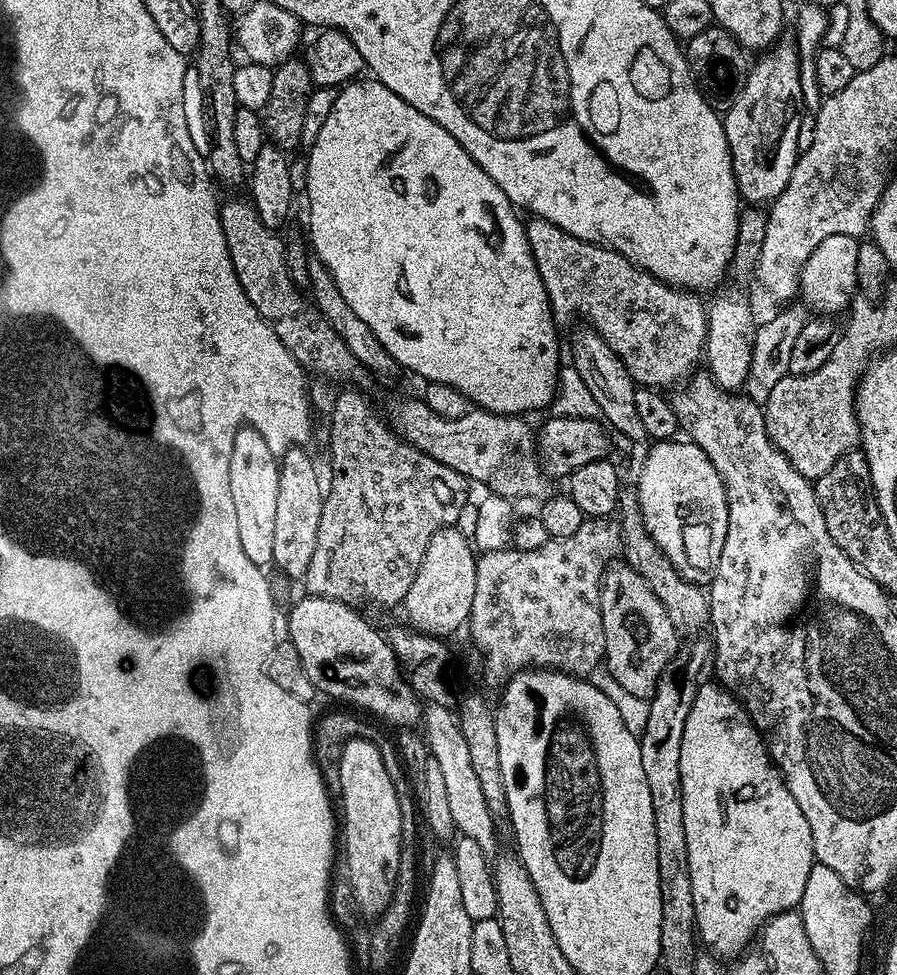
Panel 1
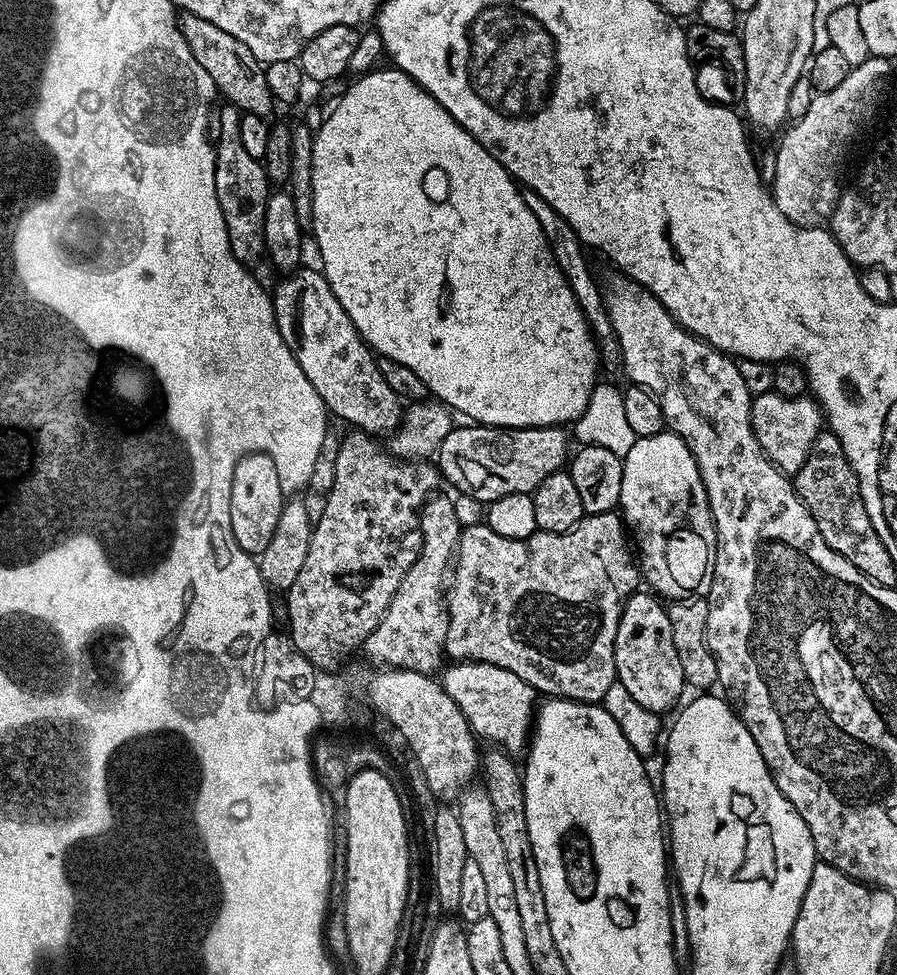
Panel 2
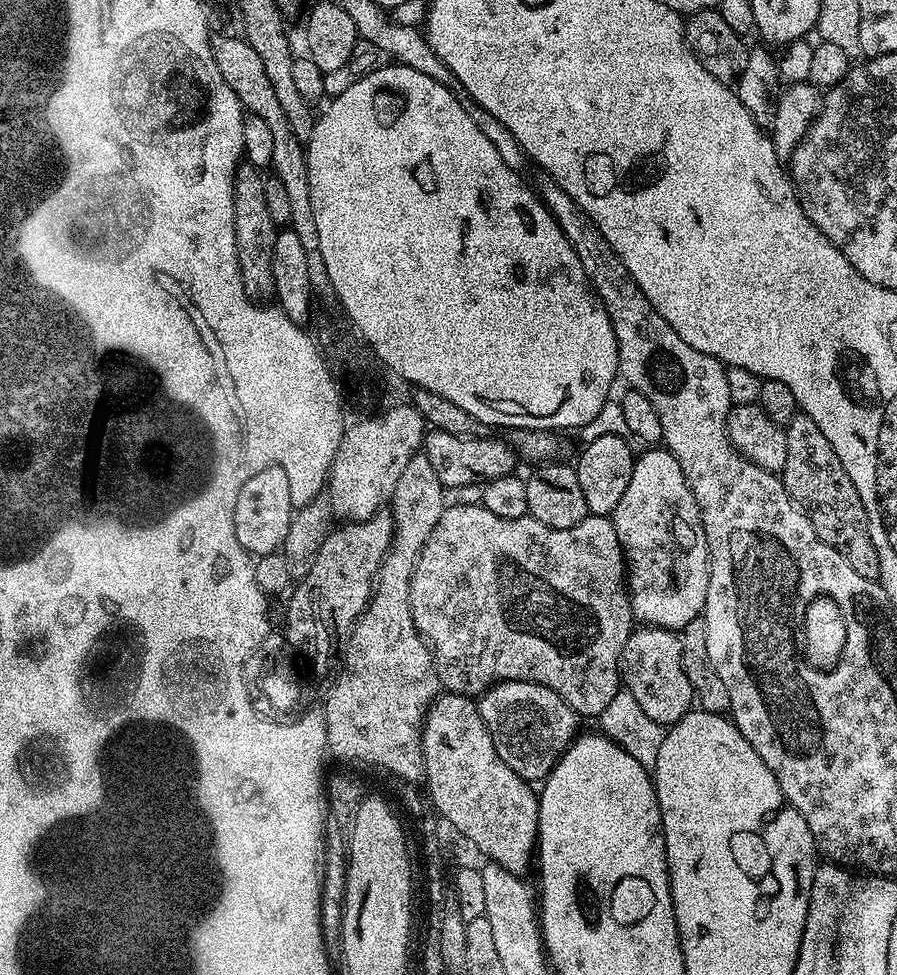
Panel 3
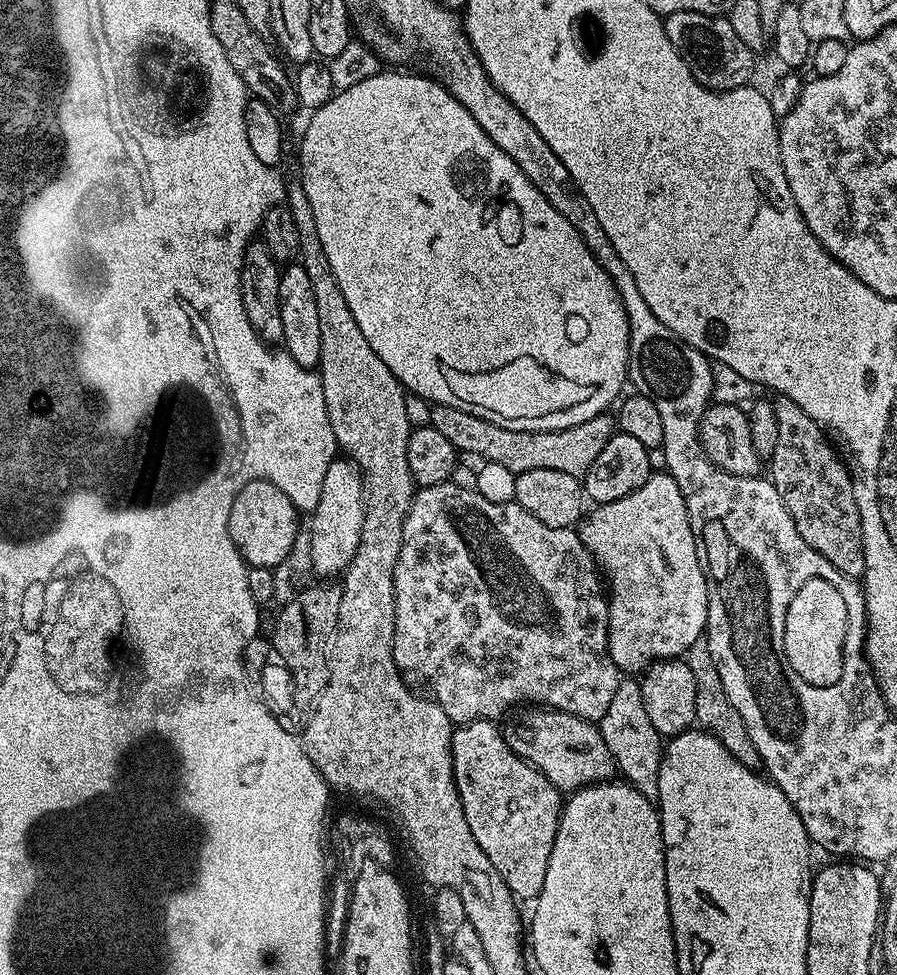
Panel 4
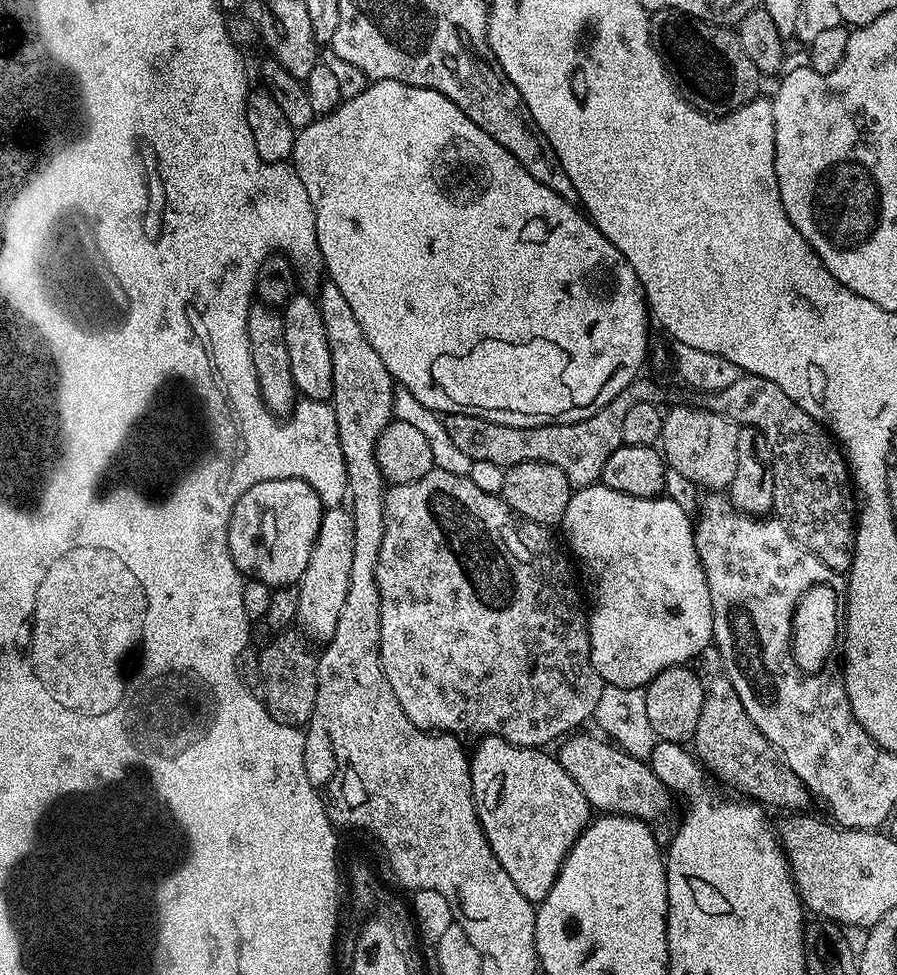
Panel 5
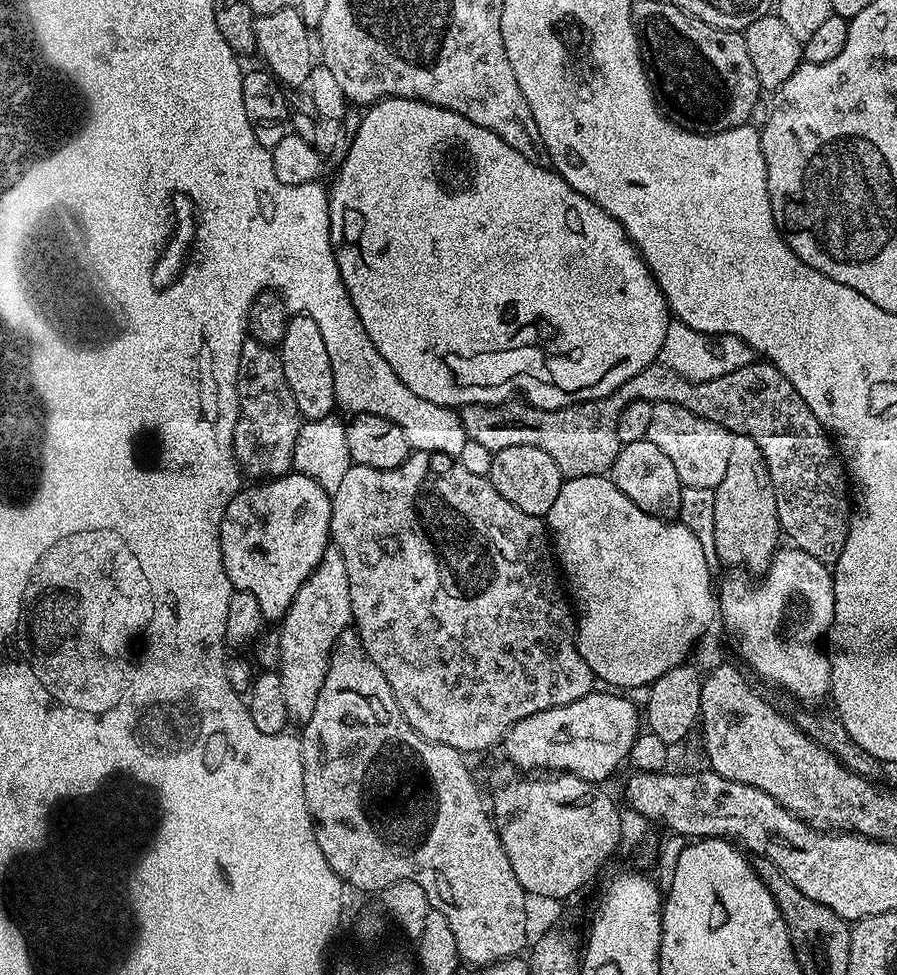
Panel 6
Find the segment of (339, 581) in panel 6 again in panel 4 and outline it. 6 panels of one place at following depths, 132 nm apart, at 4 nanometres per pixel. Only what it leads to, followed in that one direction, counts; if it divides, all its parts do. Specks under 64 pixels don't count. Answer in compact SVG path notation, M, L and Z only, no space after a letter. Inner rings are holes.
M337 458L330 462L330 466L326 470L326 479L322 482L322 494L318 497L318 506L311 509L312 529L307 533L310 538L310 558L314 562L312 567L312 575L316 578L336 578L345 572L350 566L350 562L354 558L354 550L358 550L358 542L362 542L362 518L364 517L364 478L360 475L360 469L347 458Z

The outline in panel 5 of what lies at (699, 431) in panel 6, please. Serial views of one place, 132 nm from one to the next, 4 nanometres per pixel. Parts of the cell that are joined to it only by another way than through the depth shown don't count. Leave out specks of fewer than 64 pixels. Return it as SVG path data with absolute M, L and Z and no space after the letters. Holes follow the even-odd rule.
M703 406L697 408L672 408L664 412L664 425L658 441L667 467L678 470L683 477L704 490L728 490L734 481L738 469L738 434L739 427L726 416L709 412Z

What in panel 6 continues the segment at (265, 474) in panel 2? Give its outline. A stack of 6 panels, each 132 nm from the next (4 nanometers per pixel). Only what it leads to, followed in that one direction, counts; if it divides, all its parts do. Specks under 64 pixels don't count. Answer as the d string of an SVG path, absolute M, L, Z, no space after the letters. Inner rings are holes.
M297 471L252 487L237 492L222 514L222 562L233 589L254 594L265 621L279 622L330 546L332 498L317 480Z

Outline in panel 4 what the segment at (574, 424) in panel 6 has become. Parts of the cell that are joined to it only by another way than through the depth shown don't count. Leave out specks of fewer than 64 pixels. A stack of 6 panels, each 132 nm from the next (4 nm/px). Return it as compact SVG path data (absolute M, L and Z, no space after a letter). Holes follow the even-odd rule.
M776 396L771 403L778 422L777 446L770 457L772 484L778 494L782 494L782 502L786 502L786 510L790 510L790 518L794 518L794 526L798 526L798 534L802 534L806 546L814 546L814 550L818 550L818 554L822 554L822 558L826 558L826 562L834 565L842 575L859 581L864 575L866 558L862 518L854 498L852 473L824 429L818 426L818 422L814 422L814 418L810 418L810 414L806 414L806 410L802 410L802 406L798 406L798 402L790 402L790 398L785 396ZM432 404L432 413L428 424L438 434L443 434L461 453L469 452L472 456L481 456L484 462L498 462L498 466L506 466L511 472L526 470L563 470L565 474L574 474L581 478L594 466L598 454L606 447L606 442L616 435L618 420L615 415L600 412L594 418L586 418L586 422L578 422L578 426L570 426L562 430L506 430L502 426L494 426L494 422L486 422L486 418L478 418L474 414L466 414L458 410L458 406Z

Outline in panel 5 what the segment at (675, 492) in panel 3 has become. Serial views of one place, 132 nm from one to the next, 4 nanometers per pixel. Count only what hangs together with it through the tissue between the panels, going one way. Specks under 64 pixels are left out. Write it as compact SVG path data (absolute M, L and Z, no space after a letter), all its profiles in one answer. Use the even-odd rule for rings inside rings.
M597 482L573 491L566 506L563 528L563 543L574 560L576 555L575 563L578 568L580 563L592 591L588 612L590 658L605 684L644 688L662 670L695 661L702 649L713 643L710 586L696 549L694 520L677 502L654 496L638 498L622 494Z

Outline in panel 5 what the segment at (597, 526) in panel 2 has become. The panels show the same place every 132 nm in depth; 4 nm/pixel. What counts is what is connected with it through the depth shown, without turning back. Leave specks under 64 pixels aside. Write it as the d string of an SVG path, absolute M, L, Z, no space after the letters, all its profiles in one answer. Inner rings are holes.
M433 467L431 472L422 474L422 478L414 482L394 484L385 491L384 533L376 567L380 599L380 661L386 682L390 682L394 698L398 698L398 706L406 710L406 718L410 718L414 726L425 732L446 732L457 738L501 736L519 748L543 749L551 740L559 741L575 733L579 724L587 720L589 723L595 717L598 697L602 695L605 682L598 670L594 670L590 658L586 604L580 601L580 592L572 585L573 565L565 549L558 540L556 545L555 538L548 532L551 531L545 525L519 516L500 496L478 490L468 475L449 474L438 467Z

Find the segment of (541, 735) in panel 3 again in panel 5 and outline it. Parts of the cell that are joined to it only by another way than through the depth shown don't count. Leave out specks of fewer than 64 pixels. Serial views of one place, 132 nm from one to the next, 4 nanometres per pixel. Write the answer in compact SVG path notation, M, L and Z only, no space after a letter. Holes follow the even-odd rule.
M572 734L559 745L560 765L578 782L578 790L586 794L588 803L600 814L633 816L645 822L652 822L674 801L673 793L654 774L651 763L634 758L607 739L596 736Z

